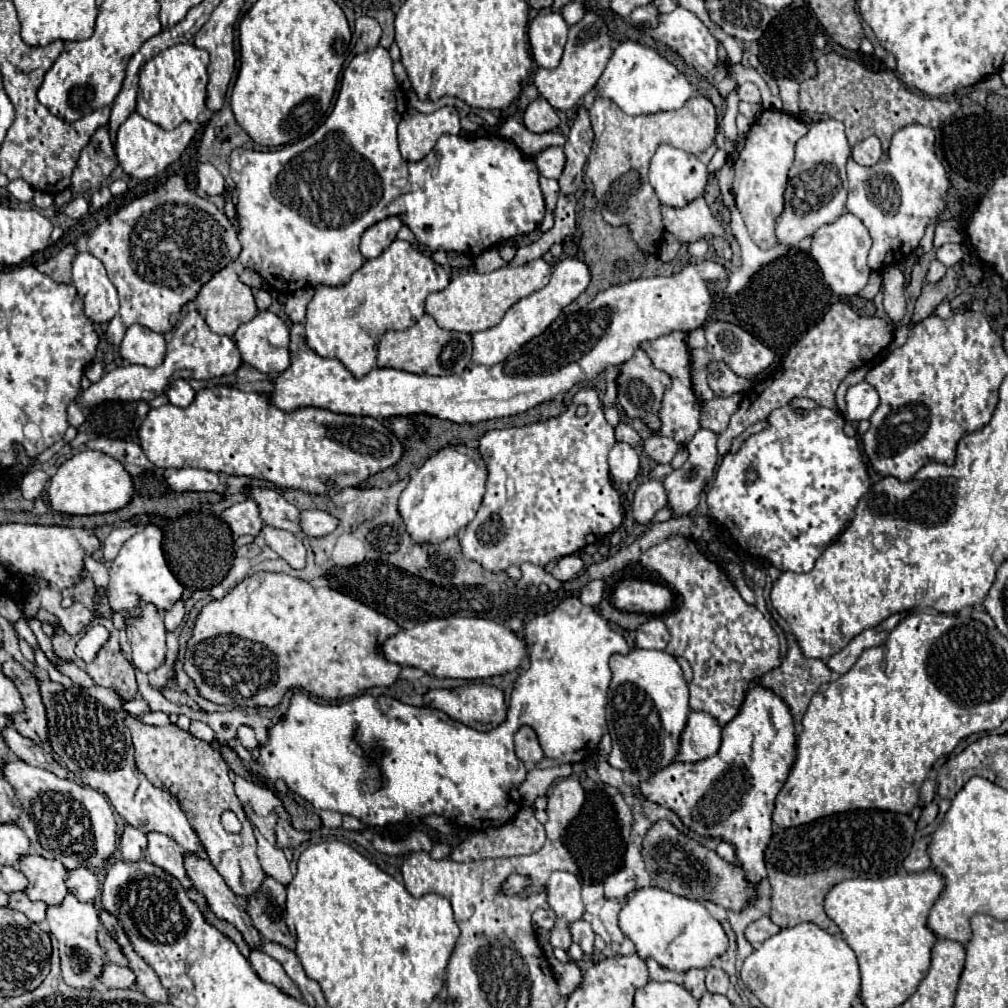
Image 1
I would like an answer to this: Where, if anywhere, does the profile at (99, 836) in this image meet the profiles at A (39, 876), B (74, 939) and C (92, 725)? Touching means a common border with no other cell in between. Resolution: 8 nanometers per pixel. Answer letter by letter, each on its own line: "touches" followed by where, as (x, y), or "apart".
A: touches (50, 858)
B: apart
C: touches (94, 789)

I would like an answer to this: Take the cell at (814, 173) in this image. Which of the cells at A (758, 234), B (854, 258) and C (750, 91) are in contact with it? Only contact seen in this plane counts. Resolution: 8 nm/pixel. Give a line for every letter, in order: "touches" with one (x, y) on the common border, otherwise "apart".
A: touches (787, 182)
B: touches (827, 223)
C: apart

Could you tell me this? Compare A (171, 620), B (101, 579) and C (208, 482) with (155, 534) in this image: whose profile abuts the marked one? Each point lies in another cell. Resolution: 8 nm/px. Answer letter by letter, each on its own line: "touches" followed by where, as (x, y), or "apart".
A: touches (172, 605)
B: touches (108, 577)
C: apart

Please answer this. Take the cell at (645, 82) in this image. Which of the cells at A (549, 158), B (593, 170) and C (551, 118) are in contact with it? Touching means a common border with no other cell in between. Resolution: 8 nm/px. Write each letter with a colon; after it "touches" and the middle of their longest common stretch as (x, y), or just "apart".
A: apart
B: touches (643, 114)
C: apart

